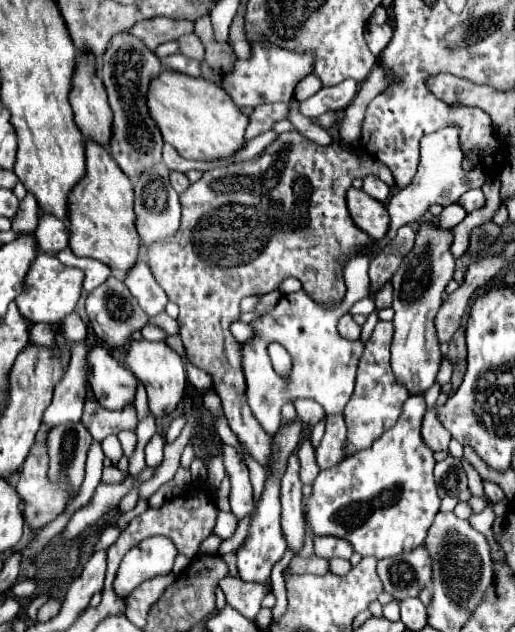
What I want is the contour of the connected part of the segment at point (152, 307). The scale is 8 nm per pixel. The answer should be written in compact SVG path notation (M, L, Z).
M138 261L124 277L126 287L130 289L130 293L138 299L140 307L148 313L148 317L154 317L158 313L164 311L168 297L166 291L156 283L150 267L146 261Z

